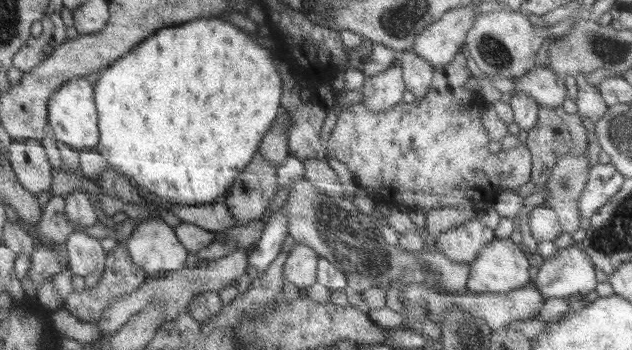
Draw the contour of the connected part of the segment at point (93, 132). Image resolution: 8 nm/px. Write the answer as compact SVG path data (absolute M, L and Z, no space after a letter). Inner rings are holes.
M84 77L68 80L48 102L48 128L54 139L64 141L74 150L95 150L99 146L99 113L96 110L95 86Z

